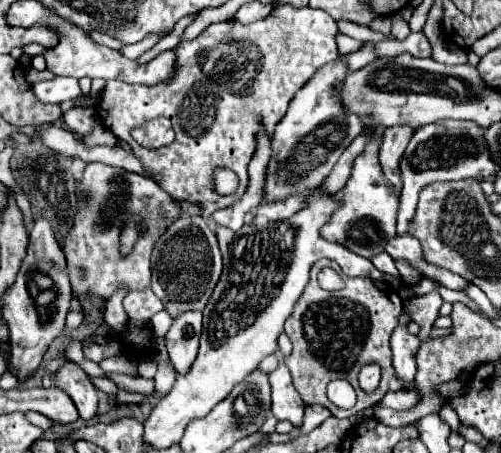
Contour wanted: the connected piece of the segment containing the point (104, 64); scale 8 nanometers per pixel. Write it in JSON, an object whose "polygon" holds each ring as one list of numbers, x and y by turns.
{"polygon":[[65,24,63,28,59,44,55,48,45,50,43,56,47,58,47,70,53,72,55,76,73,76,73,78,89,76,103,80,121,80,129,84,145,84,145,86,155,86,157,82,169,82,169,78,173,78,173,52,163,52,149,64,139,66,135,60,125,58,119,50,93,44,89,34,69,24]]}

